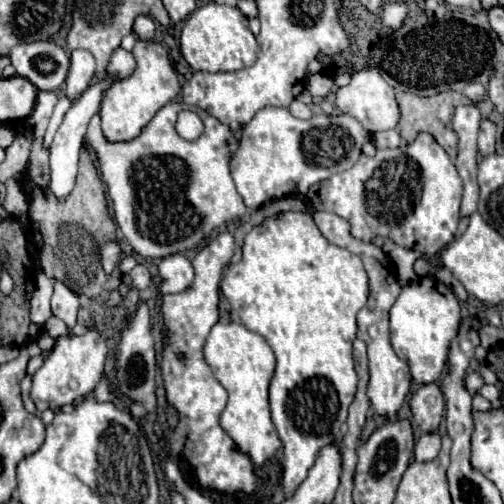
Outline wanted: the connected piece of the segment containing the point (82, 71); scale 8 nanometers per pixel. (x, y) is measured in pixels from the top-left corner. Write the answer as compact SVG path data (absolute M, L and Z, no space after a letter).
M73 50L71 68L69 68L69 74L65 80L65 94L75 100L93 82L93 78L95 78L93 56L87 50Z

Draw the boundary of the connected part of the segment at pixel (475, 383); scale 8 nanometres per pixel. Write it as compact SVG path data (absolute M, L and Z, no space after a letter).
M479 370L469 372L469 374L467 374L467 378L465 378L465 388L467 388L471 394L475 394L481 386L483 386L483 378L481 378Z

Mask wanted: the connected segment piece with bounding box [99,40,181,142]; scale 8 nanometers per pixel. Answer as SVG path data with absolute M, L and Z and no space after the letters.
M137 40L133 48L133 56L137 60L137 72L133 72L129 80L121 80L113 84L113 88L105 92L105 100L101 102L101 112L99 112L101 126L103 126L103 136L109 142L135 140L141 134L141 130L151 122L151 118L157 114L157 110L163 108L167 102L175 100L175 96L181 90L177 72L169 62L167 50L161 44L147 44Z

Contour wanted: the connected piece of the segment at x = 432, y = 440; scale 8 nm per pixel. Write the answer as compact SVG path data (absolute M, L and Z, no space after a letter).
M423 434L415 444L415 460L429 462L435 460L441 450L441 436L439 434Z

